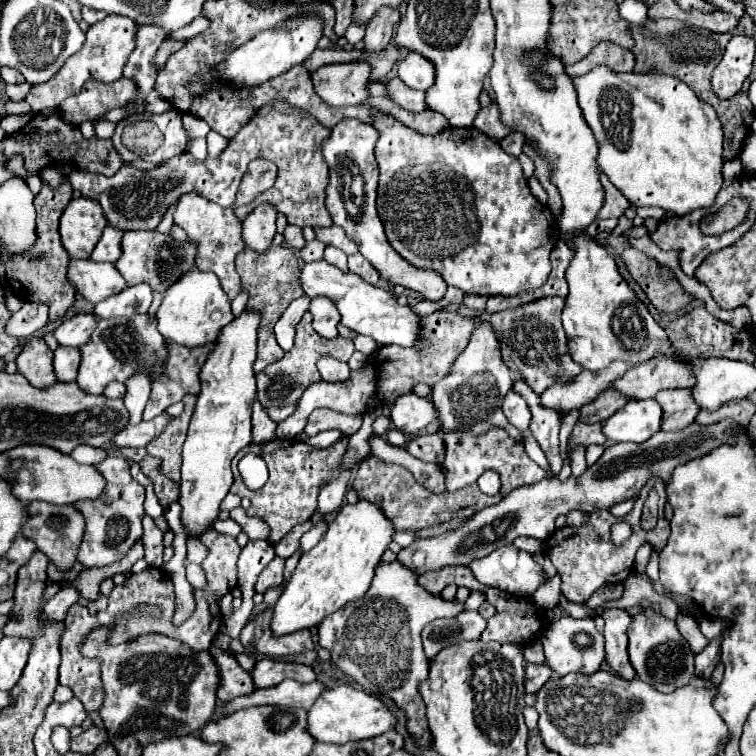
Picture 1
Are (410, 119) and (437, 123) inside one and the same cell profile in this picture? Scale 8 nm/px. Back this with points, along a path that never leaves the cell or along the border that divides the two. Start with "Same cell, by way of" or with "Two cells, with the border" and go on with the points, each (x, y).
Same cell, by way of (413, 124)

